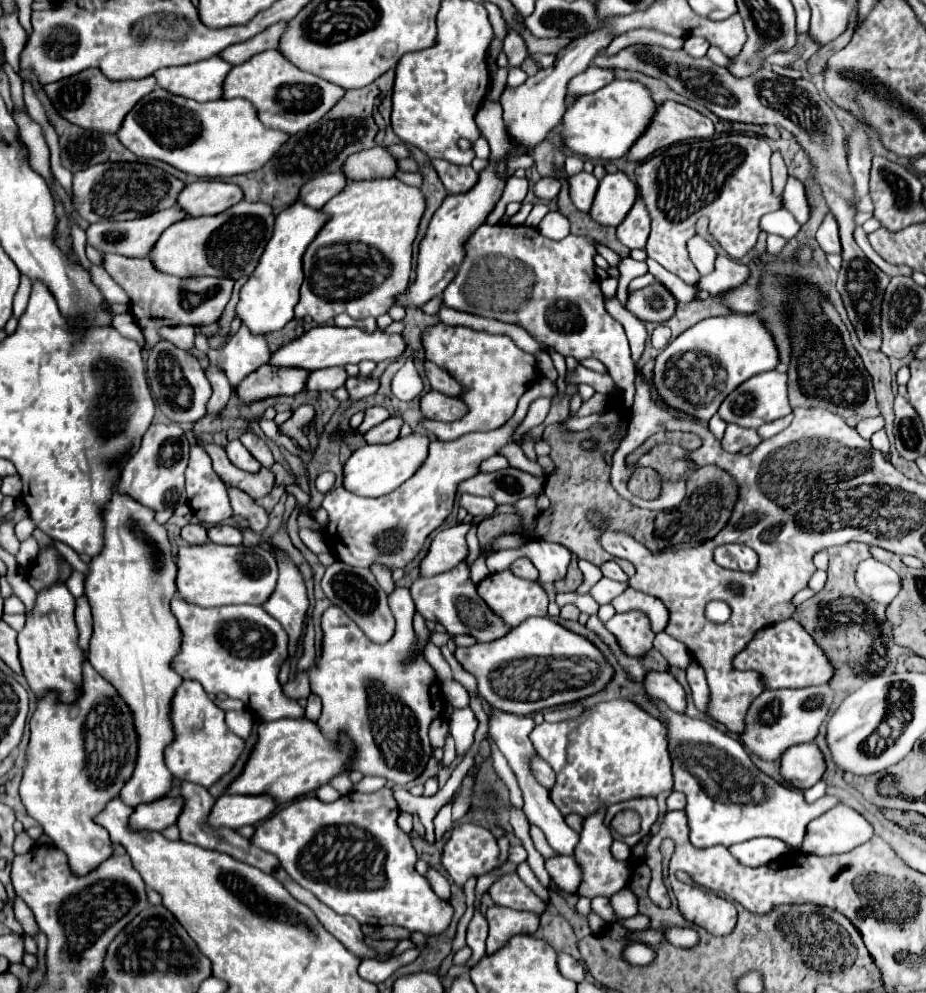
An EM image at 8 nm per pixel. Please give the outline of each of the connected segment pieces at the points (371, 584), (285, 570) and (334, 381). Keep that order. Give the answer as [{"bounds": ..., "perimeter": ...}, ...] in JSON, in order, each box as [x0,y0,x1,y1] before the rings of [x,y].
[{"bounds":[322,561,396,643],"perimeter":[[[334,561],[322,577],[322,591],[332,601],[332,605],[340,607],[342,611],[346,611],[346,615],[350,619],[356,621],[356,625],[366,633],[366,637],[370,641],[386,643],[392,639],[396,621],[394,621],[394,615],[388,605],[388,595],[378,585],[378,581],[374,579],[370,569],[360,569],[360,567],[352,567],[352,565]]]},{"bounds":[264,551,308,657],"perimeter":[[[276,551],[276,559],[278,559],[278,567],[280,567],[280,577],[278,577],[278,585],[276,591],[272,593],[272,599],[268,599],[268,603],[264,603],[264,609],[282,623],[282,627],[286,629],[288,637],[290,637],[290,657],[296,655],[298,651],[298,643],[300,643],[300,635],[304,631],[304,619],[306,619],[306,611],[308,611],[308,597],[306,597],[306,587],[302,581],[300,571],[296,569],[296,565],[288,559],[286,553]]]},{"bounds":[306,367,348,391],"perimeter":[[[342,367],[320,369],[320,371],[310,373],[306,389],[312,389],[312,391],[334,391],[334,389],[342,387],[346,379],[348,379],[348,373]]]}]

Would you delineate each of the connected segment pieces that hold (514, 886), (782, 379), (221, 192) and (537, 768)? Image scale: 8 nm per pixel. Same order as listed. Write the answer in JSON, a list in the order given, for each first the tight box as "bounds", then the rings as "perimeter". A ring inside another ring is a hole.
[{"bounds":[488,873,550,915],"perimeter":[[[502,873],[498,881],[488,887],[488,895],[496,905],[516,911],[532,911],[536,915],[542,915],[550,905],[550,899],[540,899],[516,873]]]},{"bounds":[718,371,792,429],"perimeter":[[[778,371],[760,373],[760,375],[744,381],[740,387],[736,387],[736,391],[732,391],[722,401],[722,405],[718,409],[718,415],[726,423],[738,423],[742,427],[754,427],[754,429],[758,429],[764,423],[782,419],[782,417],[786,417],[792,411],[792,407],[788,405],[786,385],[788,385],[788,375],[786,373],[778,373]],[[734,411],[738,411],[738,413],[734,413]]]},{"bounds":[180,181,244,215],"perimeter":[[[196,181],[184,187],[180,193],[180,207],[190,215],[218,215],[244,197],[242,189],[226,181]]]},{"bounds":[530,755,554,789],"perimeter":[[[536,755],[536,757],[532,759],[530,769],[534,771],[536,781],[542,783],[546,789],[550,789],[550,787],[554,785],[554,771],[552,771],[552,767],[550,767],[550,765],[540,757],[540,755]]]}]

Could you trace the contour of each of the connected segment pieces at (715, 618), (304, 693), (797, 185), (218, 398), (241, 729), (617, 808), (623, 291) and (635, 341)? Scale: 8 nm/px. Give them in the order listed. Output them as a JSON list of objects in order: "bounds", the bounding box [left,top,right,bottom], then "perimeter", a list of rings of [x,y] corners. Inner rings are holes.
[{"bounds":[705,601,731,623],"perimeter":[[[712,601],[706,605],[705,616],[709,621],[724,623],[730,615],[731,609],[724,601]]]},{"bounds":[284,671,310,699],"perimeter":[[[302,671],[296,675],[294,681],[288,681],[284,685],[284,693],[292,699],[300,699],[300,697],[308,697],[310,695],[310,681],[308,681],[308,671]]]},{"bounds":[782,177,808,223],"perimeter":[[[788,177],[786,189],[782,193],[782,203],[784,203],[782,209],[790,211],[798,223],[808,221],[808,203],[806,203],[804,187],[796,177]]]},{"bounds":[204,365,232,415],"perimeter":[[[208,365],[208,367],[204,369],[204,373],[206,373],[206,377],[208,377],[208,381],[212,383],[212,389],[214,389],[214,393],[212,393],[210,401],[208,401],[208,413],[210,413],[210,415],[216,415],[216,413],[220,413],[220,411],[224,409],[224,405],[226,405],[226,401],[228,401],[228,397],[230,397],[232,387],[230,387],[230,383],[228,383],[226,373],[224,373],[220,367]]]},{"bounds":[226,711,254,739],"perimeter":[[[230,711],[230,713],[226,713],[226,723],[228,723],[228,729],[232,733],[236,733],[238,737],[242,737],[242,739],[248,739],[250,733],[252,733],[252,727],[254,727],[252,713],[248,713],[248,711]]]},{"bounds":[606,797,658,847],"perimeter":[[[640,797],[640,799],[632,799],[632,801],[624,801],[624,803],[618,803],[618,805],[610,805],[608,809],[608,815],[606,815],[606,825],[610,825],[612,817],[624,809],[634,809],[640,819],[642,819],[642,825],[640,825],[640,831],[634,833],[632,836],[627,836],[627,839],[624,839],[617,832],[612,830],[612,835],[615,840],[622,840],[627,842],[627,845],[633,847],[648,835],[652,823],[656,821],[658,817],[658,803],[656,803],[656,797]]]},{"bounds":[616,257,648,305],"perimeter":[[[626,257],[620,261],[618,269],[620,277],[616,297],[622,305],[626,305],[630,281],[646,274],[648,266],[645,261],[636,261],[631,257]]]},{"bounds":[604,303,647,363],"perimeter":[[[604,303],[604,305],[606,305],[606,311],[623,325],[629,341],[631,357],[636,363],[645,349],[645,341],[647,339],[645,323],[627,309],[624,309],[620,303]]]}]

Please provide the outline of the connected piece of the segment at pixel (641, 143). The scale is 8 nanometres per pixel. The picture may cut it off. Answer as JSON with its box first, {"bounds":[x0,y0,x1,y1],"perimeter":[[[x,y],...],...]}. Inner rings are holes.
{"bounds":[626,101,714,161],"perimeter":[[[666,101],[658,107],[660,111],[656,113],[656,119],[642,135],[642,139],[638,139],[632,151],[626,155],[628,159],[644,161],[654,151],[668,147],[672,143],[684,139],[708,139],[714,135],[712,121],[702,113],[674,101]]]}

